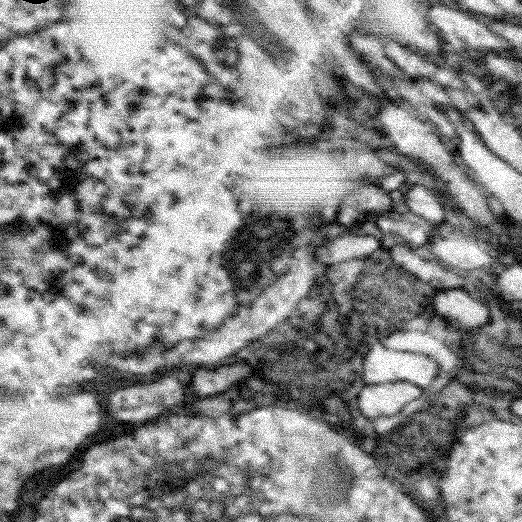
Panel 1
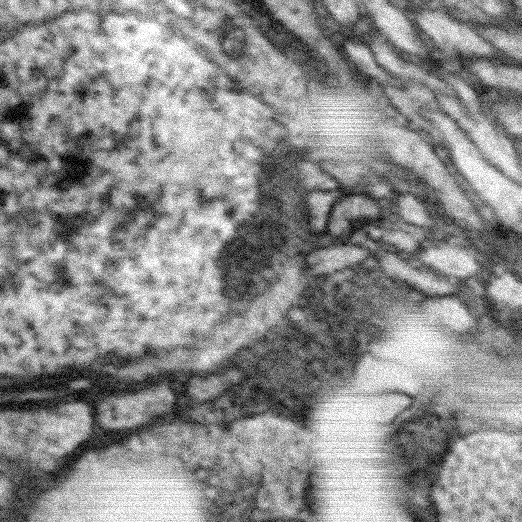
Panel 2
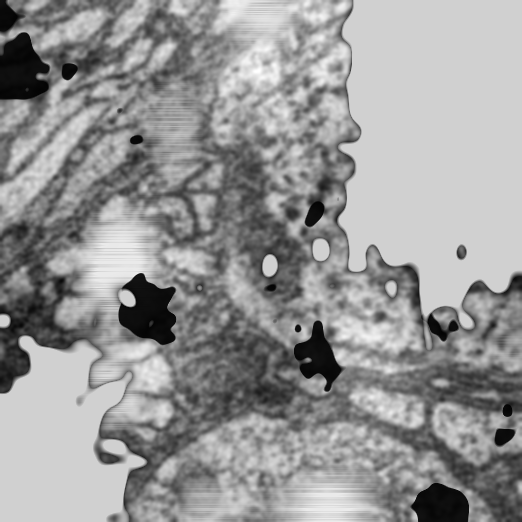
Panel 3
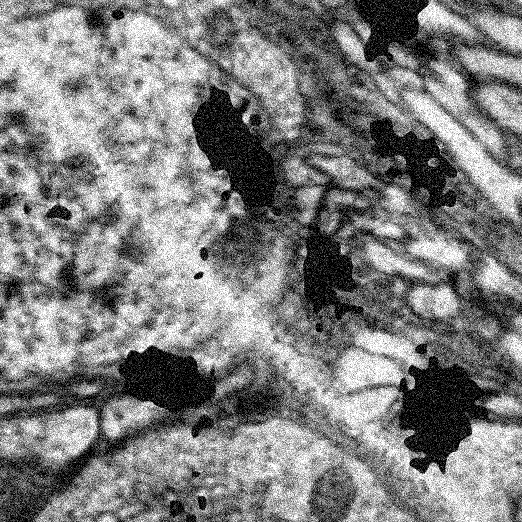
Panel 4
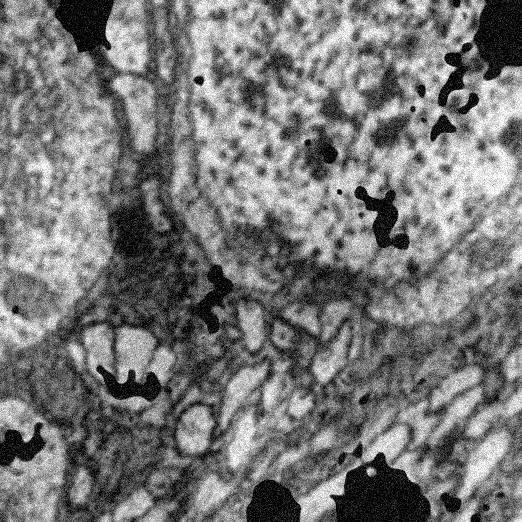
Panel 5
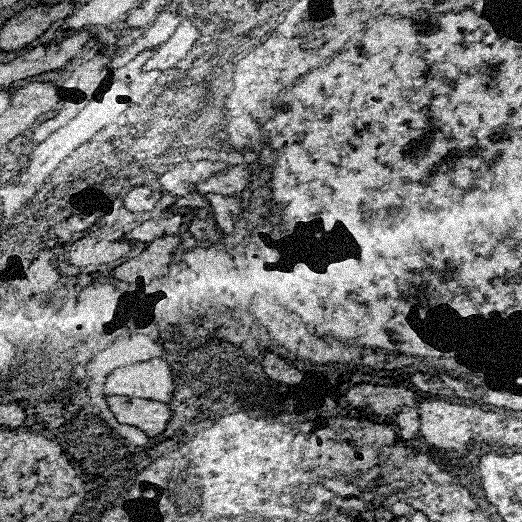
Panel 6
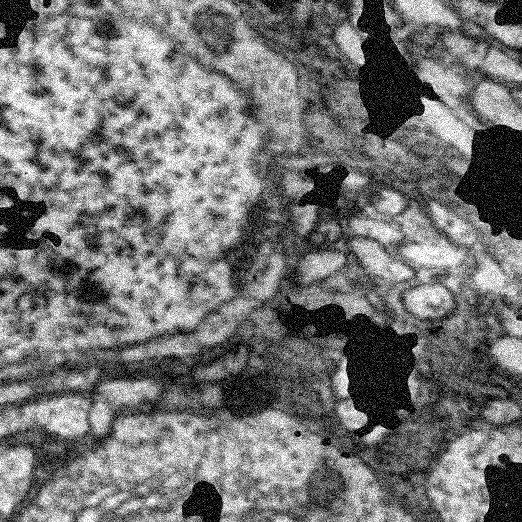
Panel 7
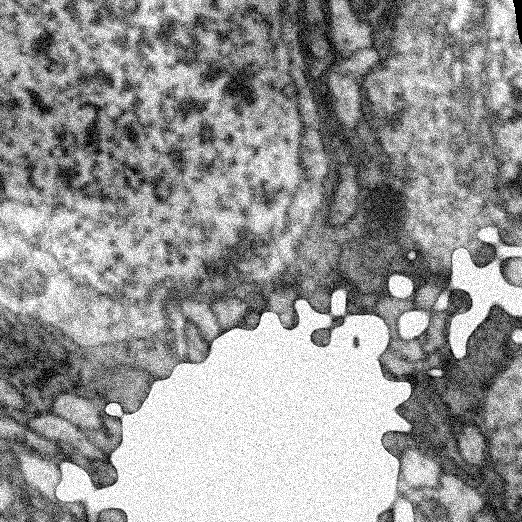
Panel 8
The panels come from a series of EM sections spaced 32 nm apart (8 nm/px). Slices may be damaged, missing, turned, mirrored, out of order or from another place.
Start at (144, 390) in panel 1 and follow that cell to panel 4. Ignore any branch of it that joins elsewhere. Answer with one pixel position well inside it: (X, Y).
(121, 413)

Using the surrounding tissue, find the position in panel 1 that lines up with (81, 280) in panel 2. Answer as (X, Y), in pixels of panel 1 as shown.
(74, 289)

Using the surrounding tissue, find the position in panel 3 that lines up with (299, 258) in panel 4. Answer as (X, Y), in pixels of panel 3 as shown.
(215, 265)

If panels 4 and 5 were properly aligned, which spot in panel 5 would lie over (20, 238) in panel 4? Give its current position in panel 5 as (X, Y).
(322, 19)

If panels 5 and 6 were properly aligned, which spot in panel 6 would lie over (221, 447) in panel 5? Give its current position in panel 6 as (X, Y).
(82, 275)

